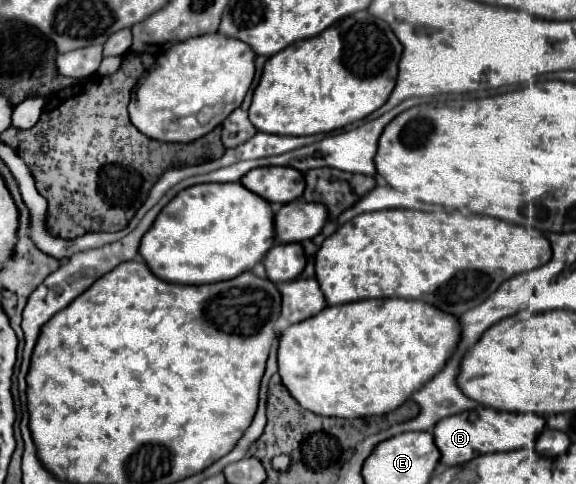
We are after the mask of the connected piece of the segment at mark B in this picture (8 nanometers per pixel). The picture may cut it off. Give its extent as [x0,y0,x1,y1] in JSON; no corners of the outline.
[434,406,546,466]

